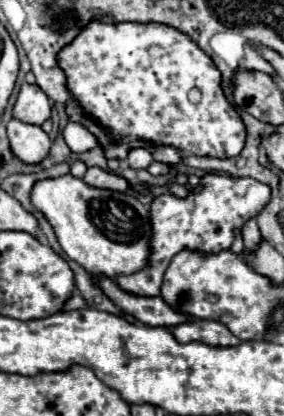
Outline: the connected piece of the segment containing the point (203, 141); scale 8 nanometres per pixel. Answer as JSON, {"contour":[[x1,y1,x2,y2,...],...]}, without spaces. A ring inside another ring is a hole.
{"contour":[[90,22,88,28,80,32,70,46,62,48,60,66,68,76,68,86,74,94,74,100,112,134,118,134,122,138,144,138,156,144,168,144,180,152,194,156,232,158,238,156,244,148,246,128,220,88,220,72,194,40,172,26],[192,88,198,88,202,94,198,104,188,100,188,92]]}

